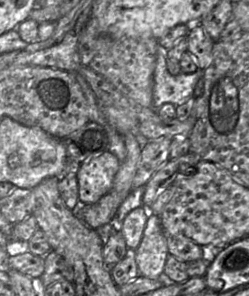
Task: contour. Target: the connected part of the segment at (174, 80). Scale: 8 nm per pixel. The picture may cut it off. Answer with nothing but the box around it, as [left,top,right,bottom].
[152,46,203,109]

